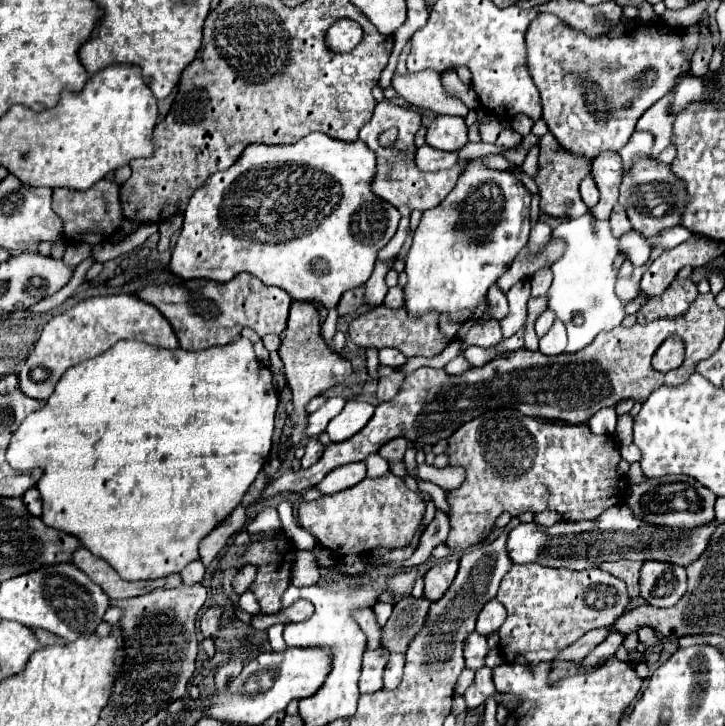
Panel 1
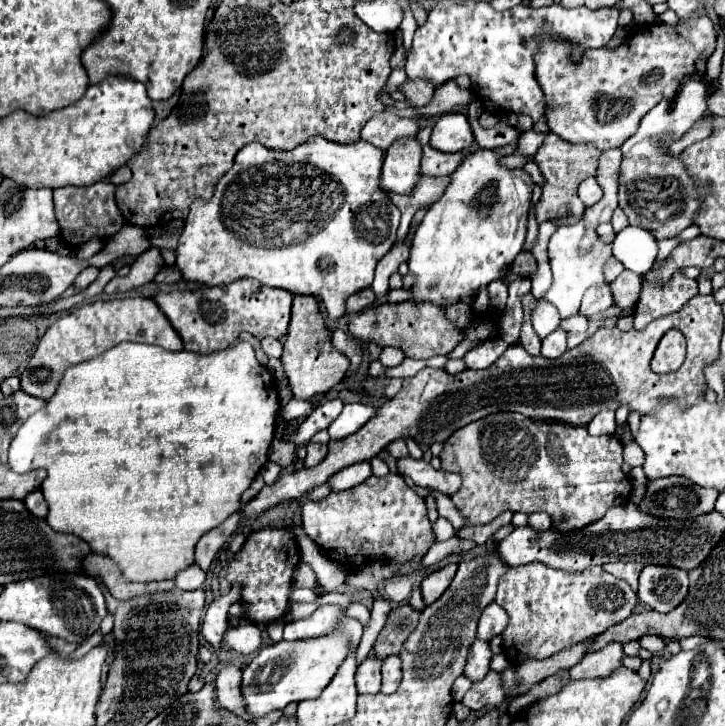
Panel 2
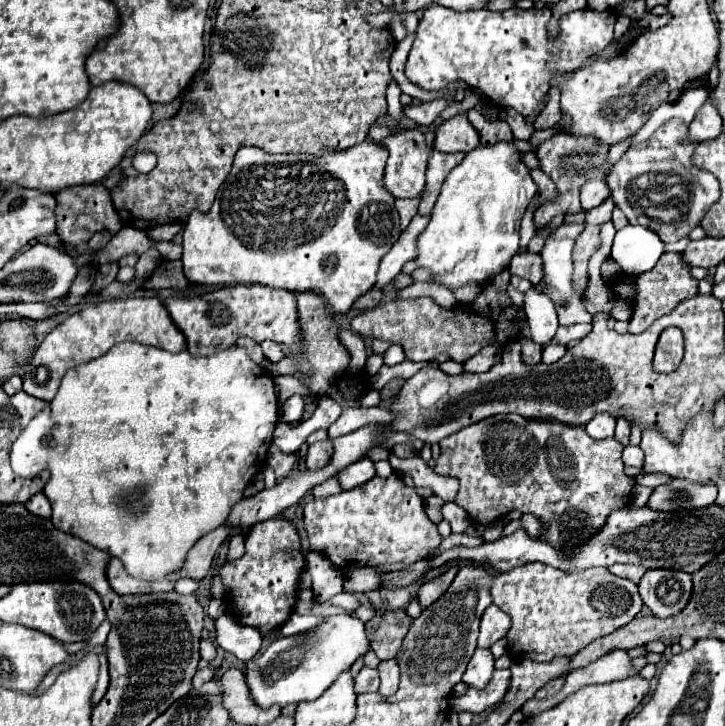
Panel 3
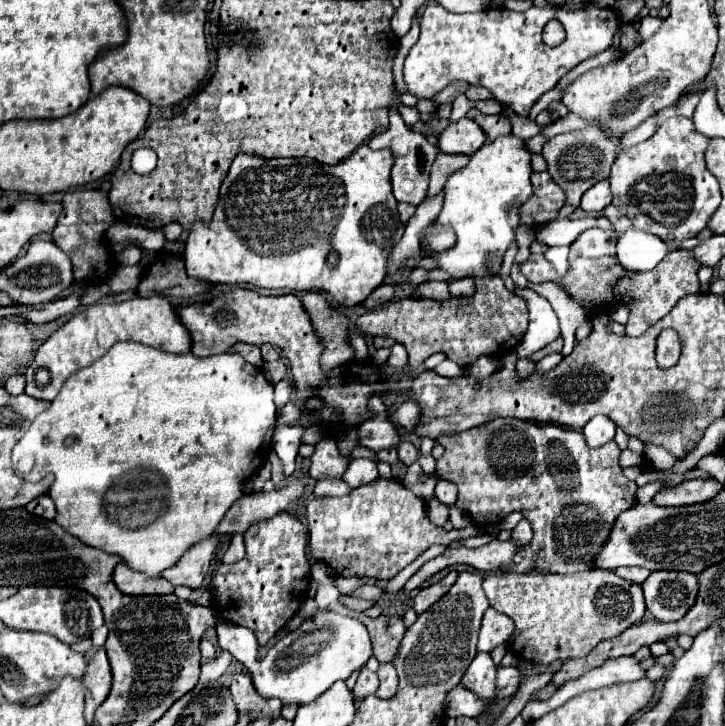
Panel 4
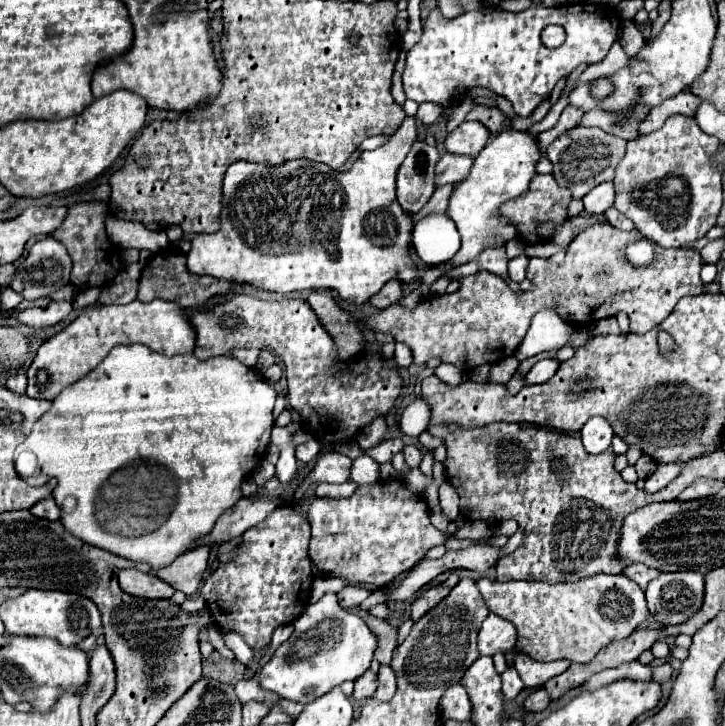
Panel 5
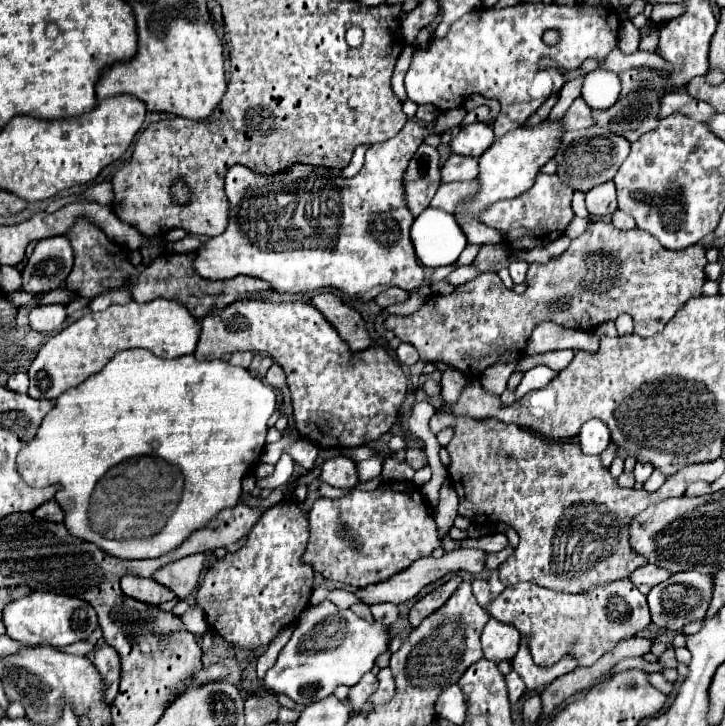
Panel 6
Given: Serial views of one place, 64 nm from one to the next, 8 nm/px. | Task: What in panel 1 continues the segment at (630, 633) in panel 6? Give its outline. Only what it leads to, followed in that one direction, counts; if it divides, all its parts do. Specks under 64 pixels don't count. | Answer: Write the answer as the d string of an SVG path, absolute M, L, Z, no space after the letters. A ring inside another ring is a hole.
M514 564L510 572L502 578L496 600L508 610L508 618L498 632L502 658L508 664L530 664L530 666L554 660L560 650L568 648L594 628L606 628L614 624L630 606L626 584L596 566L582 572L574 572L574 570L546 568L540 564L522 564L522 566Z

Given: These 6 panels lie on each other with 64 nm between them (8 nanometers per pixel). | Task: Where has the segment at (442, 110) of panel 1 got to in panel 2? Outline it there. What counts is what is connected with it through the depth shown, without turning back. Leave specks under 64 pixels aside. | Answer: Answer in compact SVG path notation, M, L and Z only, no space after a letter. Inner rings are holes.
M406 80L400 88L414 108L426 106L434 96L434 86L426 80Z

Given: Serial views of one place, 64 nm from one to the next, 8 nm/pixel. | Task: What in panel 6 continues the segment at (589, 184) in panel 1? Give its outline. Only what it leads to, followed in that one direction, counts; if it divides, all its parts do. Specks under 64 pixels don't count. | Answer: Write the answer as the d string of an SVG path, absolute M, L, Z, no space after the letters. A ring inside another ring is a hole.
M604 182L596 188L592 188L588 194L586 194L586 208L590 212L590 216L610 216L618 210L618 204L616 204L616 188L614 188L614 182Z

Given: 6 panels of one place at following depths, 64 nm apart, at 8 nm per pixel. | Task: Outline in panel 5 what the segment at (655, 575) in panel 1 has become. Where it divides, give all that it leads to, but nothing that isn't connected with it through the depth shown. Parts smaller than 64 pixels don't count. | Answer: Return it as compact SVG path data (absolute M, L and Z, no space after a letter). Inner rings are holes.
M664 572L646 590L648 610L662 626L676 626L690 620L702 608L702 596L704 574L698 572Z

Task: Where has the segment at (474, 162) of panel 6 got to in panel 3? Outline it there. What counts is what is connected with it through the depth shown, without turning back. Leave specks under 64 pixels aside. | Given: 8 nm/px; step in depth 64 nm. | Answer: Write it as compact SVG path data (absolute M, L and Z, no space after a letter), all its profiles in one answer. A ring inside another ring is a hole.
M432 150L430 162L428 162L428 172L426 172L426 182L428 184L426 184L426 192L424 192L424 198L422 198L420 208L418 208L420 214L430 214L432 212L442 182L446 180L446 176L450 174L450 170L456 168L462 160L464 160L462 152L444 154L444 152Z

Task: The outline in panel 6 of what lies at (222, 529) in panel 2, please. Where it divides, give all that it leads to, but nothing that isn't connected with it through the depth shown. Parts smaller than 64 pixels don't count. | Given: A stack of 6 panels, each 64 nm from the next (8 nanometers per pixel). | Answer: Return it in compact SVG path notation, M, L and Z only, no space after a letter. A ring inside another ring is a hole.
M192 554L156 570L154 580L170 588L178 598L186 598L196 588L202 566L204 566L204 554Z

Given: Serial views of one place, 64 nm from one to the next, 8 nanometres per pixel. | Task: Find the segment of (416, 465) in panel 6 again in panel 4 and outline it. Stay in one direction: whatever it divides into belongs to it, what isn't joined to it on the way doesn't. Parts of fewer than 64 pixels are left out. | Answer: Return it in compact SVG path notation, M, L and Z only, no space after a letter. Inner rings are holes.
M400 442L400 446L398 446L398 458L406 464L406 466L410 466L412 462L416 462L418 460L418 448L412 444L412 442Z

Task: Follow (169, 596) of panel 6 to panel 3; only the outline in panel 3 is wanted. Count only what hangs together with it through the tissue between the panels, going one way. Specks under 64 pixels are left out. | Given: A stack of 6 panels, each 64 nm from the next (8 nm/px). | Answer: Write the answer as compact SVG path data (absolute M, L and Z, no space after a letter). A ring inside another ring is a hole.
M112 558L108 564L108 582L110 586L118 592L118 594L140 594L140 592L170 592L174 590L174 582L162 578L156 582L142 582L142 580L134 580L122 566L122 562L118 558Z

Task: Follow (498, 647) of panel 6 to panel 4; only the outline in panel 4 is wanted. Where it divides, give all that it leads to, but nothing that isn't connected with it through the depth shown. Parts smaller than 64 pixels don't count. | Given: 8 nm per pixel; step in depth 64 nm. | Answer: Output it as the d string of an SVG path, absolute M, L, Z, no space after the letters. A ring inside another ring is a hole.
M488 608L480 628L478 652L492 652L496 646L506 644L512 634L514 634L514 622L508 616L496 612L494 608Z

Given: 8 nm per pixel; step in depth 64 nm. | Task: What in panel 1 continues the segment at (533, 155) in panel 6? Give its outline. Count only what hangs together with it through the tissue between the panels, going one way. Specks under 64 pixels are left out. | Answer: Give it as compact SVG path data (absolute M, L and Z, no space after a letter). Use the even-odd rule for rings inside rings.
M482 158L470 160L462 170L452 192L432 210L426 210L420 226L414 232L412 248L406 256L406 274L408 284L404 288L406 294L406 310L410 316L422 316L428 310L436 310L438 314L450 314L452 320L466 322L474 318L474 310L482 298L486 298L488 288L510 268L514 256L528 244L530 236L530 198L532 194L526 186L514 176L514 172L492 170Z

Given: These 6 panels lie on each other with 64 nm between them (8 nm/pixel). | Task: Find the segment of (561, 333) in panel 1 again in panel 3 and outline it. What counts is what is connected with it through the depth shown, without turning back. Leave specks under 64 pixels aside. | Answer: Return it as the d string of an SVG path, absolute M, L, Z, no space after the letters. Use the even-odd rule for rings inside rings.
M546 344L542 350L542 362L544 364L554 364L558 362L566 352L566 346L556 346L556 344Z

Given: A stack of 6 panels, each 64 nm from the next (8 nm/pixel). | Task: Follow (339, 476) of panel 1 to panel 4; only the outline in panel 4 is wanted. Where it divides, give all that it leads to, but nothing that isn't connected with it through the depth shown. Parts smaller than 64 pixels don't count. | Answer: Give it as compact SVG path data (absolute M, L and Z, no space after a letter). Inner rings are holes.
M366 458L352 460L348 470L346 470L346 474L344 474L344 482L348 482L350 488L358 488L362 484L370 484L376 478L378 478L376 460L366 460Z

